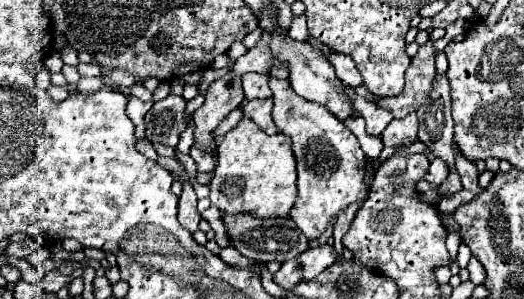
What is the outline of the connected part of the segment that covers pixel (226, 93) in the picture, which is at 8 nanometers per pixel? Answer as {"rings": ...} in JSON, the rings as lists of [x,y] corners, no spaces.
{"rings":[[[224,74],[208,88],[204,98],[206,98],[206,102],[194,112],[194,124],[196,124],[194,148],[216,156],[218,138],[214,136],[214,132],[220,126],[220,122],[232,110],[236,110],[244,100],[244,94],[240,88],[240,78],[236,78],[232,74]]]}

